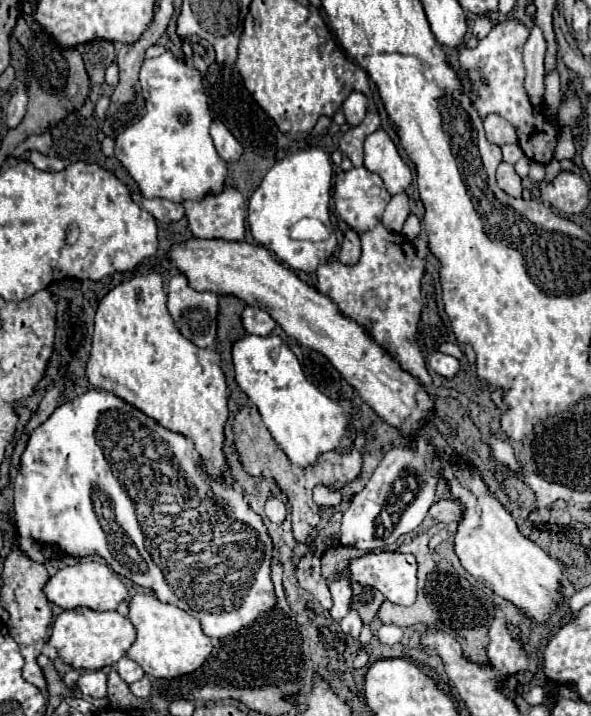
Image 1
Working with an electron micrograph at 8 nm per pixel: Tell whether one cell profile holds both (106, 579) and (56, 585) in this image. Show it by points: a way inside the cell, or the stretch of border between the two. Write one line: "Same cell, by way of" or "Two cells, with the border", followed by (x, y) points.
Same cell, by way of (66, 587)

